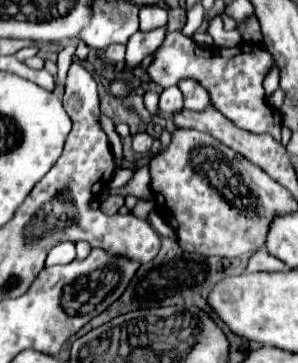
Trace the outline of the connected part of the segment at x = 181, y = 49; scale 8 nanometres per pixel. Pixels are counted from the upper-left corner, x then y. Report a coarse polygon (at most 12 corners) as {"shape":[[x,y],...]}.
{"shape":[[170,31],[146,73],[162,89],[198,81],[240,129],[280,141],[262,43],[198,47]]}

